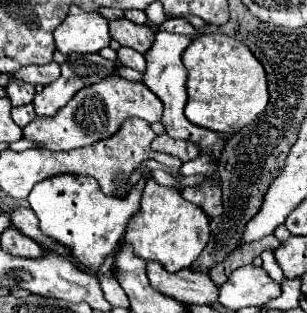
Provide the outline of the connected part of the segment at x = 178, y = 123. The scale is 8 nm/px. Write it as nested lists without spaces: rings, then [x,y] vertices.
[[[157,32],[155,34],[155,44],[151,46],[149,54],[145,56],[147,58],[147,70],[145,70],[145,84],[151,88],[151,92],[163,102],[165,110],[163,110],[163,118],[161,118],[161,124],[165,126],[165,132],[171,136],[171,138],[183,138],[183,140],[191,140],[195,144],[201,146],[201,152],[203,154],[209,154],[213,156],[213,164],[219,166],[219,154],[223,152],[223,146],[225,146],[225,140],[213,132],[213,130],[205,130],[205,128],[199,128],[195,124],[191,124],[185,114],[183,114],[183,108],[185,108],[185,102],[187,102],[187,94],[185,94],[185,82],[187,82],[187,70],[181,62],[181,54],[183,50],[191,44],[191,38],[187,36],[181,36],[181,34],[171,34],[171,32]]]

